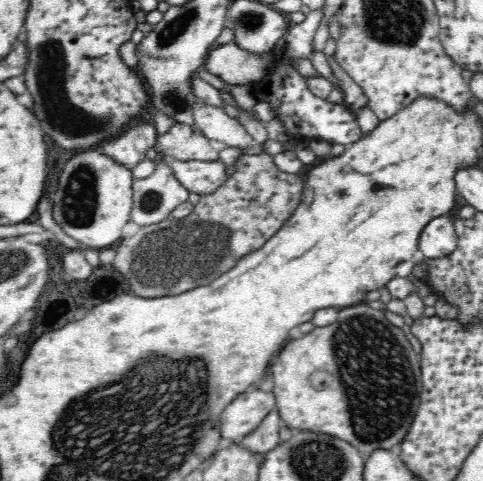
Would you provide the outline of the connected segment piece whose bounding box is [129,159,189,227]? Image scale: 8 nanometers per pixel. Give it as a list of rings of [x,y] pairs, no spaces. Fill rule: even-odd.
[[[164,159],[148,178],[133,181],[130,220],[141,227],[165,221],[177,206],[188,200],[188,195],[188,190],[174,177],[168,159]]]

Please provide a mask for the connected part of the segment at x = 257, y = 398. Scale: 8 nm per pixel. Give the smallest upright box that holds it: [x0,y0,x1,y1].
[220,390,276,444]

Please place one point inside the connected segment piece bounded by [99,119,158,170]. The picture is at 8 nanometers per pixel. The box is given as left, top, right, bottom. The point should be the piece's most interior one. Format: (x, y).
(128, 149)

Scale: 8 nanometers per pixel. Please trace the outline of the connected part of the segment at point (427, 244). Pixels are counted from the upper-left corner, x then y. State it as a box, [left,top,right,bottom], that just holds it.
[419,215,457,259]

